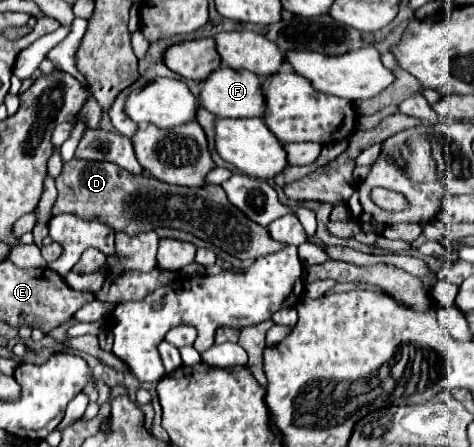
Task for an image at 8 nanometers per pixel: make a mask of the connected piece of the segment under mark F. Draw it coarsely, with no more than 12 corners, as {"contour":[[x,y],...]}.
{"contour":[[215,69],[201,107],[217,117],[261,117],[261,79]]}

